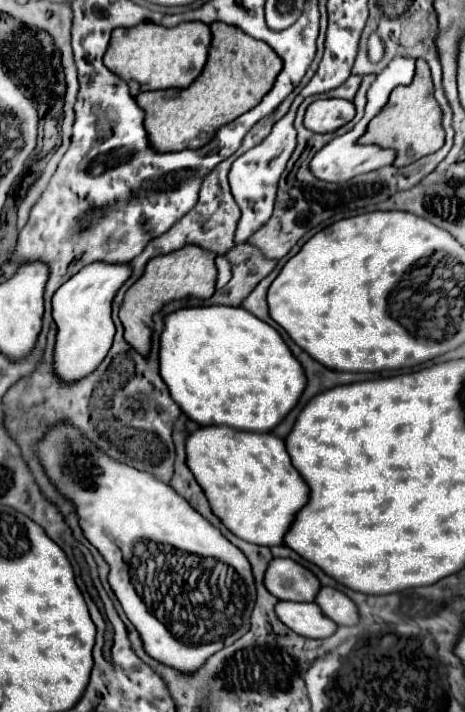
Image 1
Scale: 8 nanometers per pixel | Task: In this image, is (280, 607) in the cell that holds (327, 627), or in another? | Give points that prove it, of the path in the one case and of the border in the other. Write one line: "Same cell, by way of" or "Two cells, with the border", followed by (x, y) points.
Same cell, by way of (308, 611)

